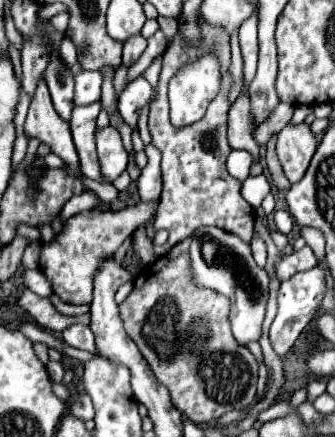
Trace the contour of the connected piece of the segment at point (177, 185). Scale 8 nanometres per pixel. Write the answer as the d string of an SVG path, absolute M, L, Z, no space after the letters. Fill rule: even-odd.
M202 16L198 18L198 26L202 32L202 46L186 46L180 32L174 36L172 44L166 48L162 54L162 70L160 70L160 82L158 82L158 94L156 102L150 104L150 136L152 144L162 152L162 180L164 180L164 190L160 196L160 206L154 222L154 230L168 230L170 232L170 246L178 244L180 240L192 236L194 228L198 226L218 226L226 232L232 232L240 236L246 244L250 244L252 234L254 234L254 212L252 206L242 198L240 186L242 182L232 178L226 170L226 158L230 154L230 144L226 136L226 116L230 110L230 84L232 76L228 72L230 68L230 36L224 32L224 28L208 24ZM210 44L216 46L220 66L222 66L222 90L216 96L216 100L210 102L206 114L202 120L176 128L170 122L168 116L168 82L176 74L178 66L184 64L186 60L194 60L208 48Z

